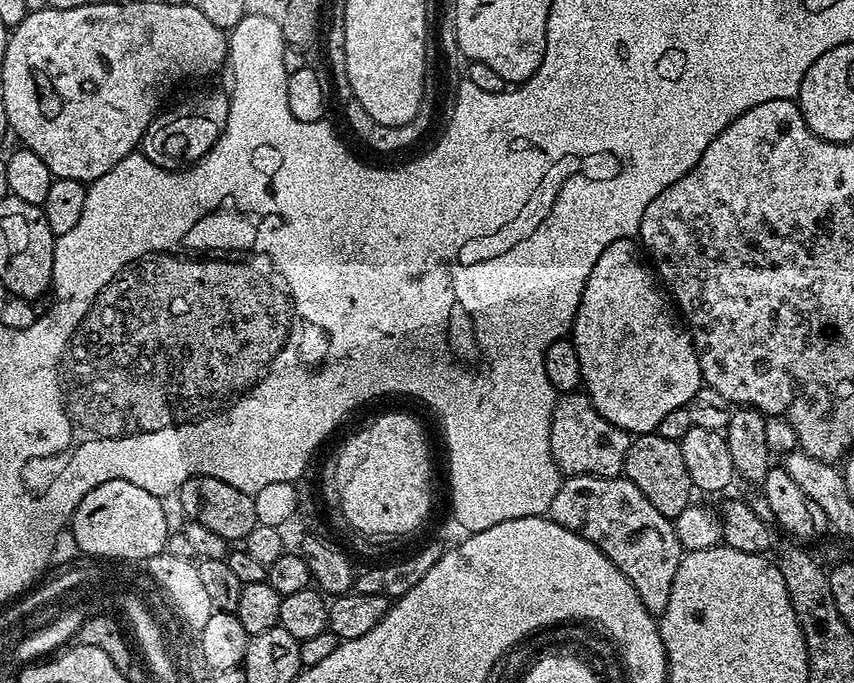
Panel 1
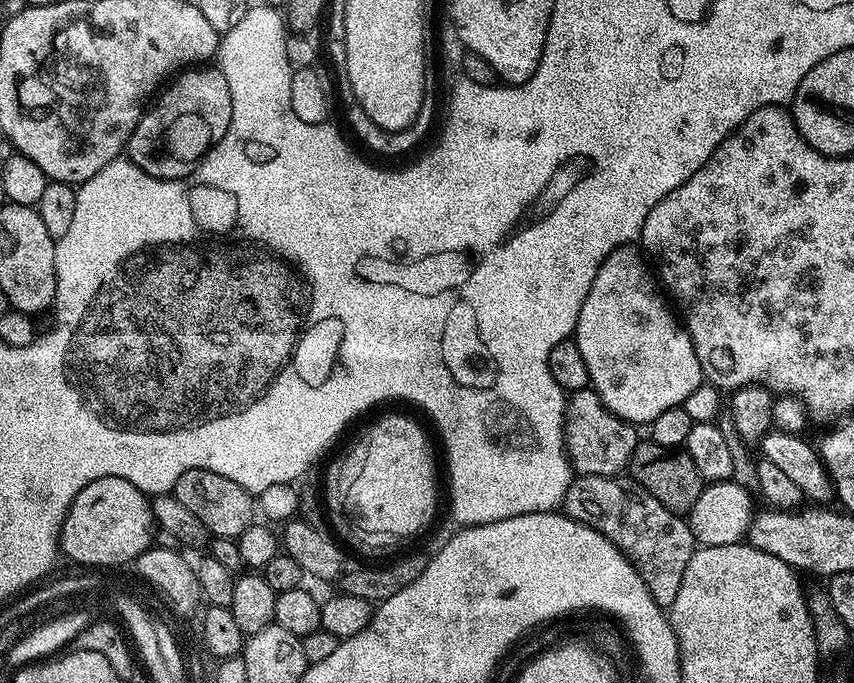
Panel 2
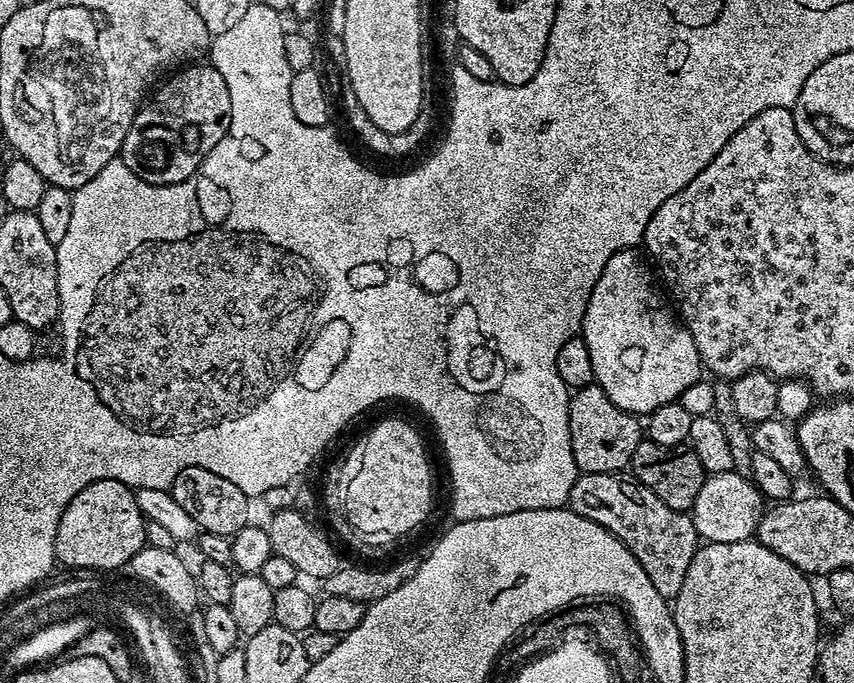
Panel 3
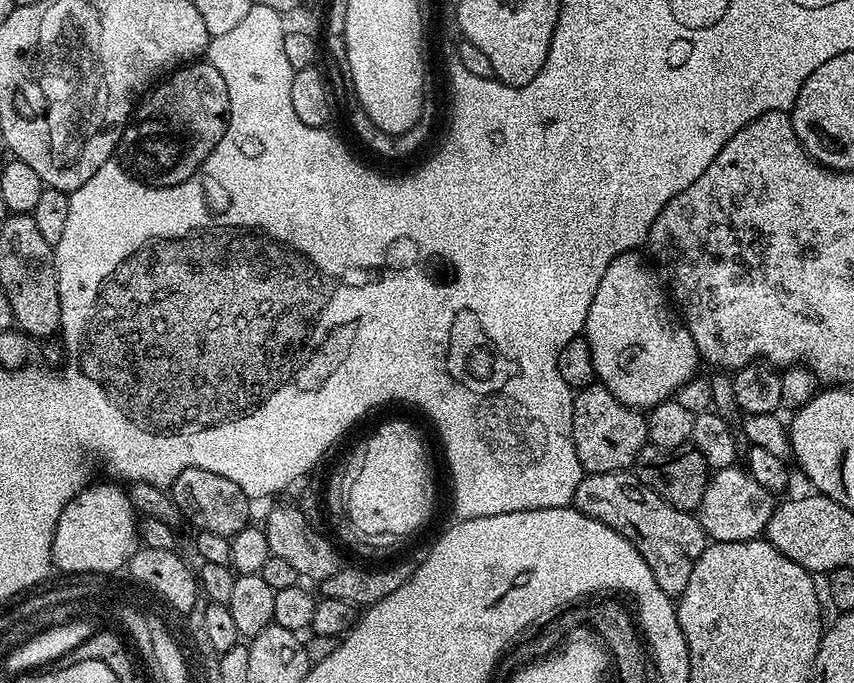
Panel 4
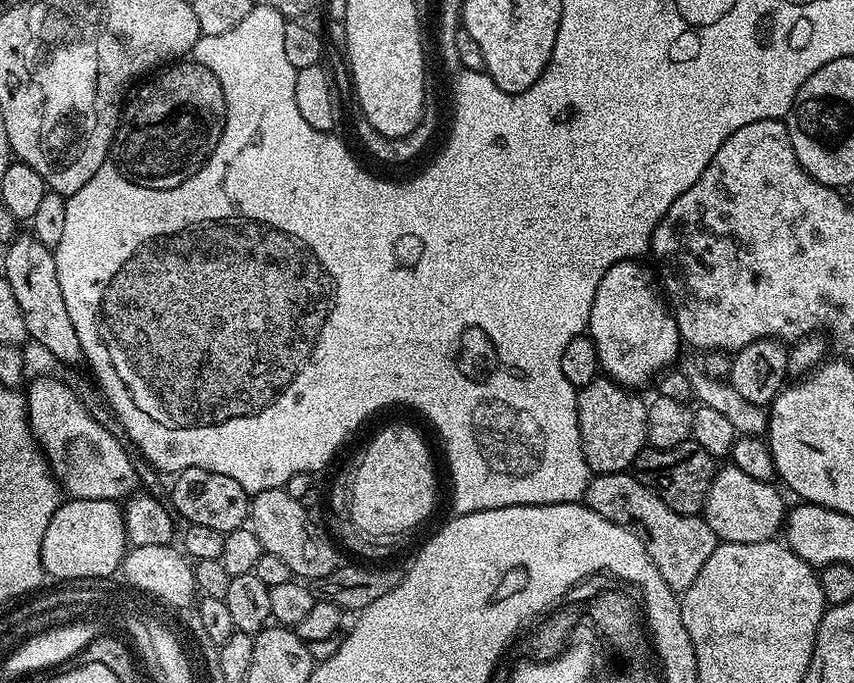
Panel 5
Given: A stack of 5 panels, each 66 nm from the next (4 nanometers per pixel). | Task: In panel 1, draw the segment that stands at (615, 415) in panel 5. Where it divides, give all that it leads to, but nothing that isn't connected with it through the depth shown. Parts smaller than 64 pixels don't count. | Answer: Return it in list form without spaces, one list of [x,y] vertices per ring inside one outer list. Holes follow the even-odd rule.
[[[566,392],[557,399],[550,422],[550,450],[565,477],[620,476],[624,471],[626,450],[630,450],[632,441],[629,432],[598,414],[587,392]]]

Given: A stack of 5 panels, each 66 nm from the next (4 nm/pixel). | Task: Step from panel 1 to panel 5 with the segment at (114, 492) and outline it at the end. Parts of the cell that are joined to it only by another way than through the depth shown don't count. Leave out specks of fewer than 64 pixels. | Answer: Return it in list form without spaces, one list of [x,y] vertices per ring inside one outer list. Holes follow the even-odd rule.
[[[86,498],[65,499],[54,510],[50,526],[42,538],[42,566],[49,577],[60,582],[83,582],[108,578],[112,571],[124,563],[124,554],[129,547],[124,514],[115,500]]]

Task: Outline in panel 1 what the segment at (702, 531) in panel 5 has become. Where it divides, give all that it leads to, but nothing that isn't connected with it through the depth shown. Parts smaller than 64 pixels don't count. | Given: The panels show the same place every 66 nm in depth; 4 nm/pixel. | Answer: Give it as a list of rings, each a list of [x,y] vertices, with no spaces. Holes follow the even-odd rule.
[[[570,476],[561,483],[558,494],[554,494],[554,502],[550,502],[547,515],[558,526],[586,538],[638,590],[638,598],[642,598],[642,606],[654,617],[659,618],[666,610],[666,602],[670,602],[670,586],[674,586],[674,574],[678,574],[678,566],[686,549],[680,545],[680,539],[676,533],[676,525],[662,514],[658,514],[657,508],[626,478],[620,476]]]

